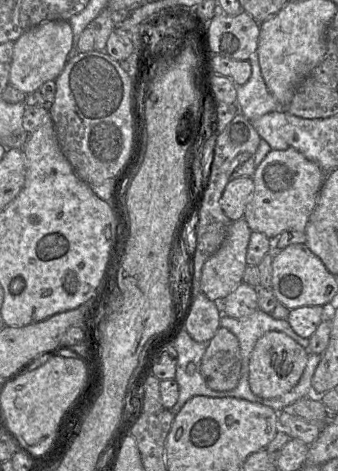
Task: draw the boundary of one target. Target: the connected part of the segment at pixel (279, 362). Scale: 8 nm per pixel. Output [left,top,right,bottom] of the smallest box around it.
[249,331,309,399]

